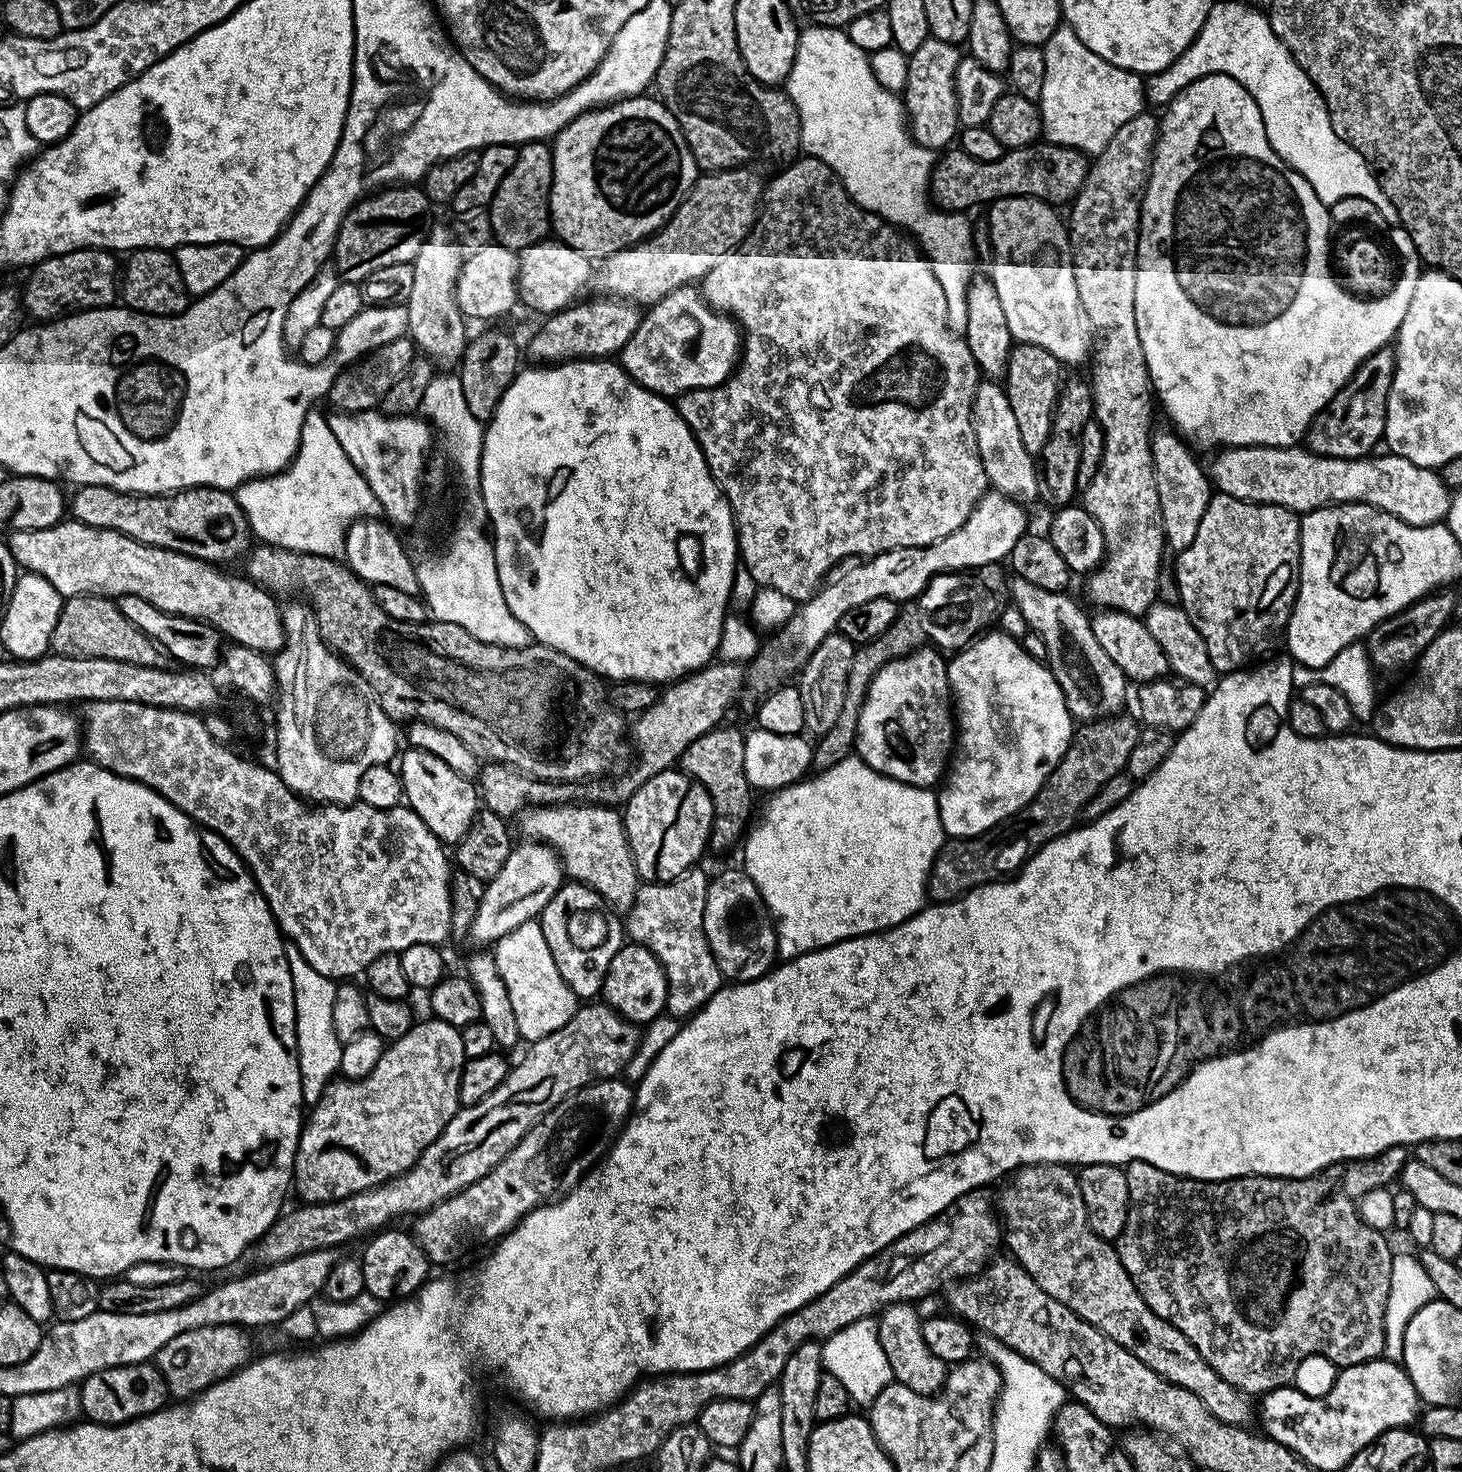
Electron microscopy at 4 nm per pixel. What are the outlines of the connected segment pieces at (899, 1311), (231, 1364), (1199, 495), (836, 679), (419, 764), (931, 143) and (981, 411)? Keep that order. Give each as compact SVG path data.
M911 1303L892 1304L879 1313L880 1345L886 1354L886 1362L890 1362L895 1383L914 1390L914 1394L935 1396L943 1389L950 1368L926 1346L926 1341L922 1339L921 1313L912 1308L915 1307Z
M224 1324L202 1326L171 1339L154 1357L156 1369L162 1374L169 1393L176 1398L197 1396L211 1384L243 1368L254 1356L252 1340L247 1334L238 1324Z
M1175 431L1152 433L1152 461L1154 462L1154 482L1158 486L1158 502L1162 506L1162 526L1169 549L1179 554L1186 550L1198 535L1202 514L1214 495L1209 473L1196 461L1196 456L1187 448L1189 445Z
M837 630L822 638L822 642L818 642L816 649L803 661L798 672L798 687L802 694L802 710L806 710L804 727L809 733L813 732L813 737L824 736L826 730L834 726L838 713L842 711L842 702L846 698L846 678L850 678L850 662L857 659L857 645L852 644L850 638L846 638Z
M405 747L403 752L399 757L398 771L407 807L416 812L418 818L422 818L422 822L426 822L430 831L445 845L459 844L466 830L470 830L478 811L477 785L469 777L450 770L442 758L434 758L434 754L426 750Z
M930 38L908 56L902 100L905 105L916 104L916 113L910 116L910 131L912 138L924 148L944 150L957 139L961 122L956 101L956 71L961 55L957 45Z
M981 379L976 386L976 397L972 403L972 425L978 442L978 454L982 458L984 473L989 485L1003 496L1017 502L1036 500L1038 496L1037 465L1033 453L1022 446L1022 433L1018 431L1018 418L1010 406L1007 391L997 381Z

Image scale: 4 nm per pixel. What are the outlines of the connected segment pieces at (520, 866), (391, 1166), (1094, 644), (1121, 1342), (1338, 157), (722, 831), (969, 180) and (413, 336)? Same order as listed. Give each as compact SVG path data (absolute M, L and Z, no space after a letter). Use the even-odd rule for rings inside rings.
M539 842L521 843L517 843L513 847L510 858L506 858L506 863L503 864L501 872L494 874L494 878L487 881L479 893L476 901L476 917L470 929L470 936L473 936L480 943L477 945L495 945L497 940L502 939L506 934L510 934L510 930L518 930L518 926L522 926L522 922L536 920L540 911L546 906L546 902L550 902L550 898L554 898L554 894L560 885L565 883L564 865L555 849Z
M428 1018L426 1022L417 1021L402 1038L391 1041L376 1066L361 1080L333 1079L301 1127L293 1168L293 1183L301 1201L341 1200L408 1172L461 1107L461 1072L466 1060L460 1029Z
M1019 578L1010 584L1010 600L1028 623L1029 629L1046 642L1046 661L1048 669L1054 674L1062 694L1066 698L1066 706L1073 721L1095 722L1107 720L1119 713L1124 704L1124 695L1130 687L1122 670L1107 657L1102 646L1094 636L1091 619L1070 598L1067 591L1051 592L1041 590Z
M1026 1164L1011 1173L1008 1182L1000 1192L1000 1204L998 1200L998 1212L1002 1217L1002 1240L1006 1248L1008 1244L1009 1250L1013 1252L1009 1253L1016 1263L1028 1271L1030 1278L1034 1278L1034 1282L1038 1282L1038 1286L1042 1286L1042 1290L1046 1290L1050 1298L1062 1302L1062 1306L1074 1310L1078 1318L1090 1322L1090 1326L1118 1342L1118 1346L1130 1350L1130 1354L1150 1366L1154 1374L1166 1378L1171 1384L1182 1386L1182 1390L1190 1390L1190 1394L1197 1396L1206 1410L1214 1414L1214 1418L1237 1426L1251 1425L1251 1420L1254 1420L1254 1404L1248 1401L1251 1399L1230 1386L1230 1382L1223 1380L1204 1361L1202 1354L1198 1354L1198 1350L1188 1341L1186 1334L1182 1334L1182 1330L1170 1326L1170 1322L1152 1313L1150 1306L1146 1306L1142 1294L1134 1286L1130 1274L1126 1274L1126 1266L1122 1266L1118 1258L1115 1243L1094 1234L1086 1218L1086 1202L1082 1202L1079 1175L1066 1164Z
M1213 3L1196 41L1173 64L1161 72L1151 73L1144 80L1145 101L1149 105L1168 105L1182 89L1200 79L1202 70L1221 72L1234 78L1254 98L1254 102L1258 102L1270 146L1274 146L1288 167L1302 174L1302 178L1314 186L1314 194L1318 194L1323 204L1331 206L1351 196L1366 198L1366 202L1378 206L1378 214L1382 214L1385 225L1397 223L1394 206L1390 198L1382 194L1371 167L1358 150L1334 134L1322 94L1276 37L1271 19L1265 13L1263 16L1244 4Z
M717 726L711 728L702 738L694 738L690 746L680 755L679 767L710 794L712 803L712 833L708 839L711 851L724 852L741 843L748 819L752 816L752 795L754 789L746 778L745 733L736 728Z
M1047 142L1007 149L998 162L978 162L958 146L949 147L941 156L932 169L930 196L937 209L948 212L964 212L979 204L991 206L997 200L1019 196L1031 196L1053 206L1067 205L1082 190L1090 163L1089 157L1076 148Z
M433 227L422 242L416 259L412 261L414 286L410 289L408 310L408 336L413 345L440 370L452 370L464 357L464 348L470 339L464 315L458 310L456 283L464 265L465 249L456 240L453 229Z

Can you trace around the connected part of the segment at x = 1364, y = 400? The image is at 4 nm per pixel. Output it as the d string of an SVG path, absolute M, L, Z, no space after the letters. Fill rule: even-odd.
M1390 346L1387 348L1378 349L1378 351L1372 354L1370 358L1364 360L1363 363L1360 364L1355 374L1352 375L1351 378L1348 380L1347 385L1344 386L1342 390L1340 390L1338 394L1334 396L1334 398L1330 401L1327 407L1322 412L1320 412L1319 415L1312 420L1312 424L1308 429L1308 431L1305 433L1305 439L1304 439L1308 450L1324 457L1350 458L1351 460L1363 459L1365 456L1369 455L1375 449L1373 447L1376 444L1379 445L1384 437L1385 424L1386 424L1386 406L1388 405L1389 402L1390 386L1393 384L1393 374L1395 365L1396 365L1395 349Z

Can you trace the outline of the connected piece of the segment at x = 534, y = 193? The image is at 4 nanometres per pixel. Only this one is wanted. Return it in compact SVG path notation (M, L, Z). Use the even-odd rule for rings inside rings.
M547 143L519 145L514 167L502 178L494 198L488 203L490 226L495 243L519 250L545 239L550 232L548 199L552 189L552 149Z

